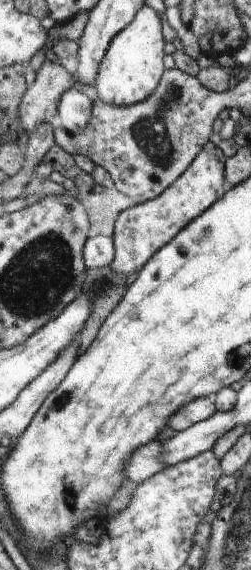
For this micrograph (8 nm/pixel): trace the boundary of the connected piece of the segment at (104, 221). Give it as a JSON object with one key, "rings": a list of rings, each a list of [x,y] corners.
{"rings":[[[114,187],[101,193],[89,194],[87,199],[83,200],[83,205],[90,214],[89,237],[99,234],[112,237],[117,216],[133,204],[135,203],[130,197]]]}

